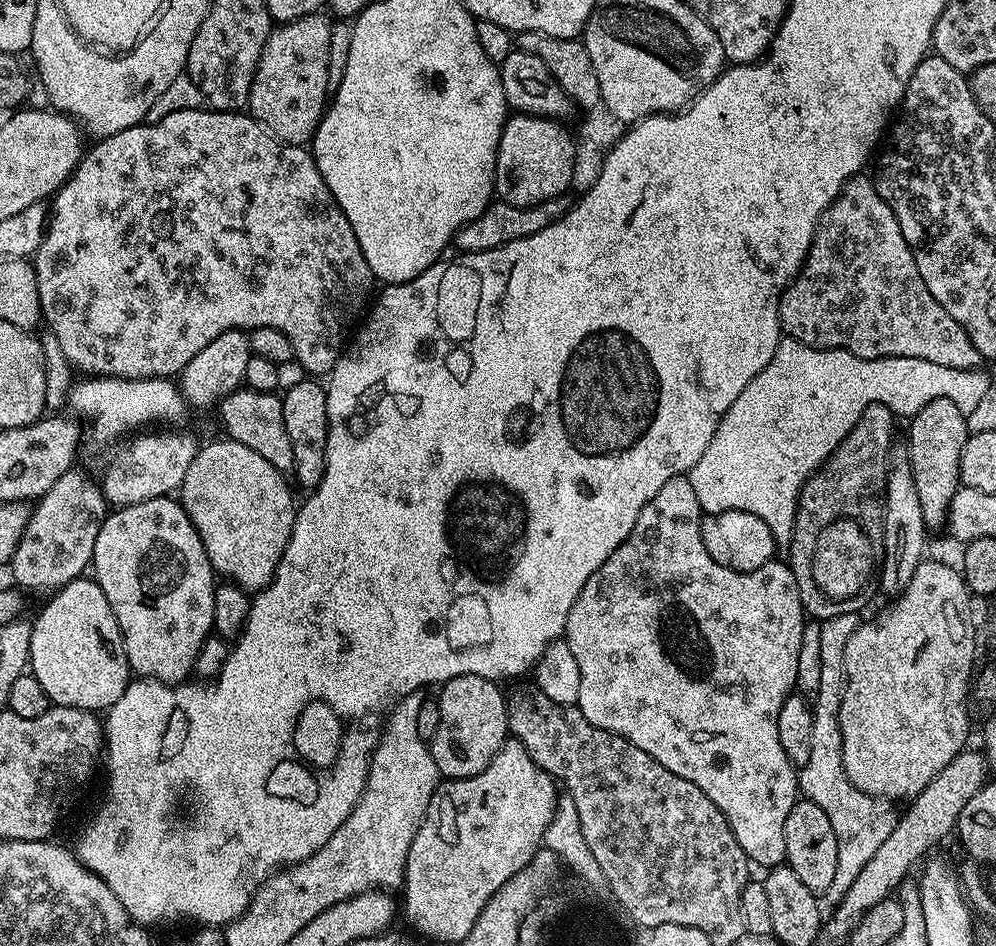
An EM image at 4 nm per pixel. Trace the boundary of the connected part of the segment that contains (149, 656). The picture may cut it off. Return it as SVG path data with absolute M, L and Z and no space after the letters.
M171 495L159 496L117 509L117 512L109 511L105 515L104 521L100 523L98 538L94 542L90 568L91 571L96 571L95 582L102 594L106 594L110 610L114 610L129 669L137 677L156 680L159 684L183 684L193 675L198 654L213 631L214 594L217 585L212 584L212 564L209 563L200 536L185 515L179 499Z

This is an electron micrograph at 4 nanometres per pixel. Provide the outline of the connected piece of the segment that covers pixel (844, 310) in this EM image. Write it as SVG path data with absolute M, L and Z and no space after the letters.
M864 174L851 176L844 181L840 192L833 198L832 204L824 209L824 213L816 223L803 263L800 265L800 271L793 275L788 287L780 295L780 326L791 339L808 344L812 348L842 348L858 358L867 360L879 360L882 356L901 356L902 358L922 358L926 362L938 362L940 366L948 365L951 368L967 369L971 369L975 365L972 363L978 360L976 348L964 332L964 327L954 322L954 318L950 318L950 314L942 310L934 294L926 290L926 282L922 282L922 274L918 274L914 254L908 248L906 238L902 238L902 226L898 226L898 218L894 218L894 210L890 210L890 206L878 194L875 183L869 177L867 180Z

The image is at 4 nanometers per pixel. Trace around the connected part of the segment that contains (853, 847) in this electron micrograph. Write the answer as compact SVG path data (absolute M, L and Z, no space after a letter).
M844 613L840 617L831 617L821 623L821 682L816 689L814 719L810 730L810 759L806 766L798 770L798 792L801 797L814 806L819 806L830 818L834 826L834 838L838 840L838 870L834 882L830 882L826 896L840 902L847 894L849 886L858 878L859 872L876 854L886 838L890 837L898 819L893 805L878 796L871 796L858 790L846 778L842 762L842 734L836 720L840 712L840 696L844 692L844 655L846 642L856 629L857 613Z

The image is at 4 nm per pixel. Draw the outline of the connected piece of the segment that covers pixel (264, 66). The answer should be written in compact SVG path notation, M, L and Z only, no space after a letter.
M324 14L299 16L273 27L248 90L247 111L286 144L307 145L316 135L316 127L330 100L328 67L332 24L327 15L320 15Z

